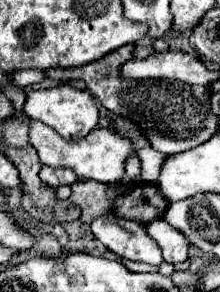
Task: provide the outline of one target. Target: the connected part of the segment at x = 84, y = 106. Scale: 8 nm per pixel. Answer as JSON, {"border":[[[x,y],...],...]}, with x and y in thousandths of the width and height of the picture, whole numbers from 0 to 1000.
{"border":[[[264,291],[200,312],[136,312],[118,332],[109,394],[145,414],[191,414],[200,428],[236,435],[255,455],[318,483],[382,476],[445,428],[445,366],[427,353],[427,332],[400,312],[355,312],[318,291]]]}

